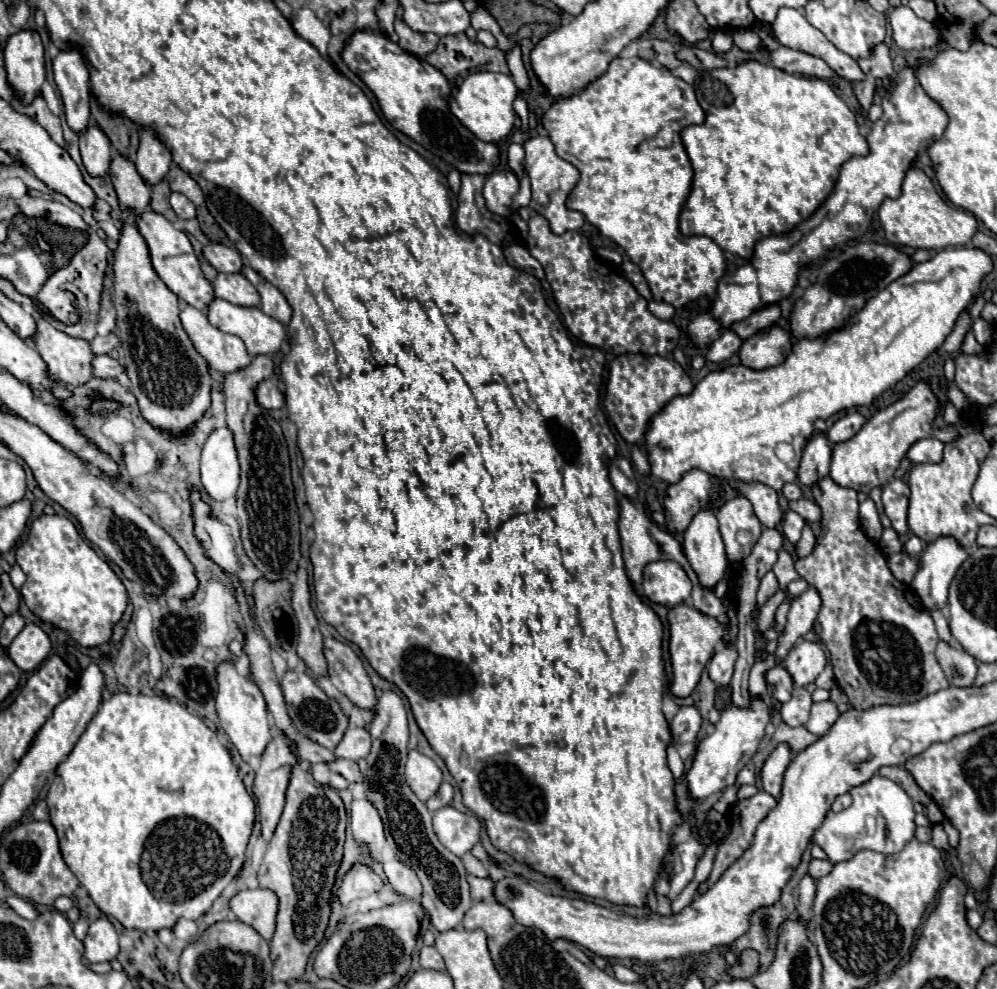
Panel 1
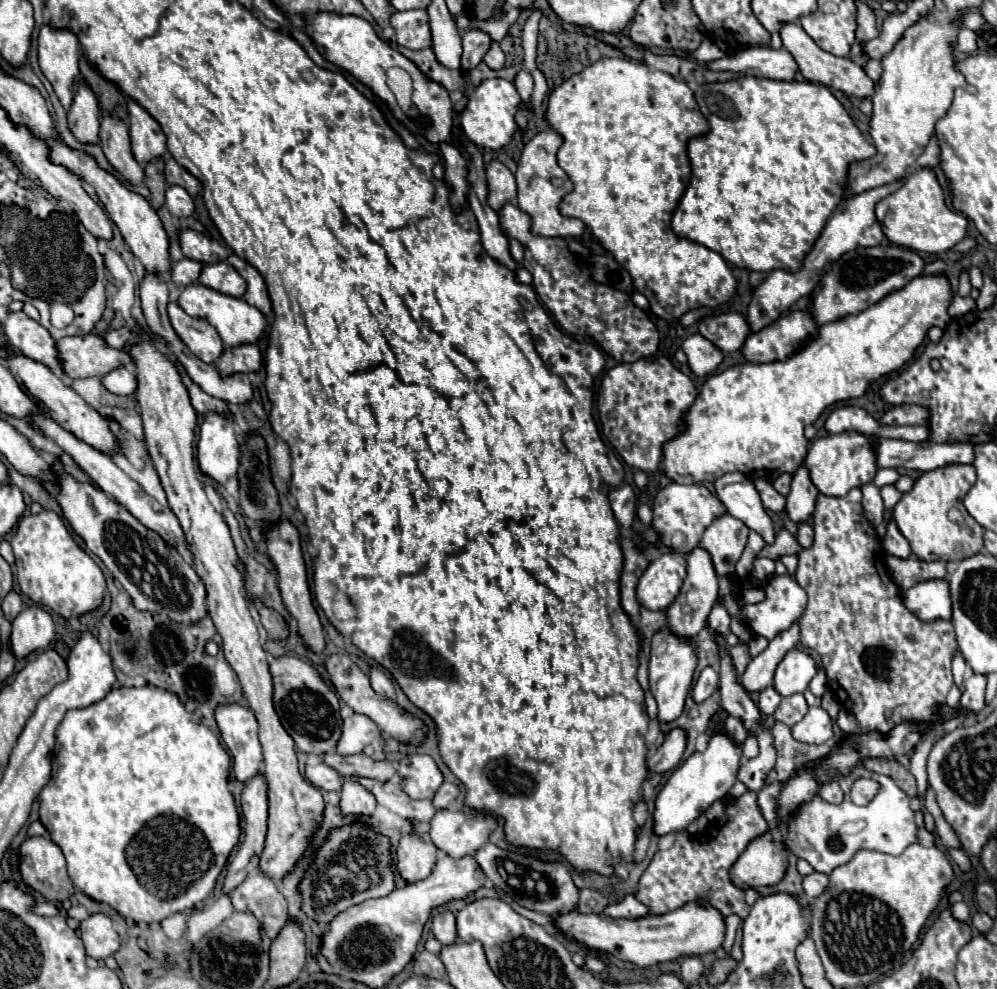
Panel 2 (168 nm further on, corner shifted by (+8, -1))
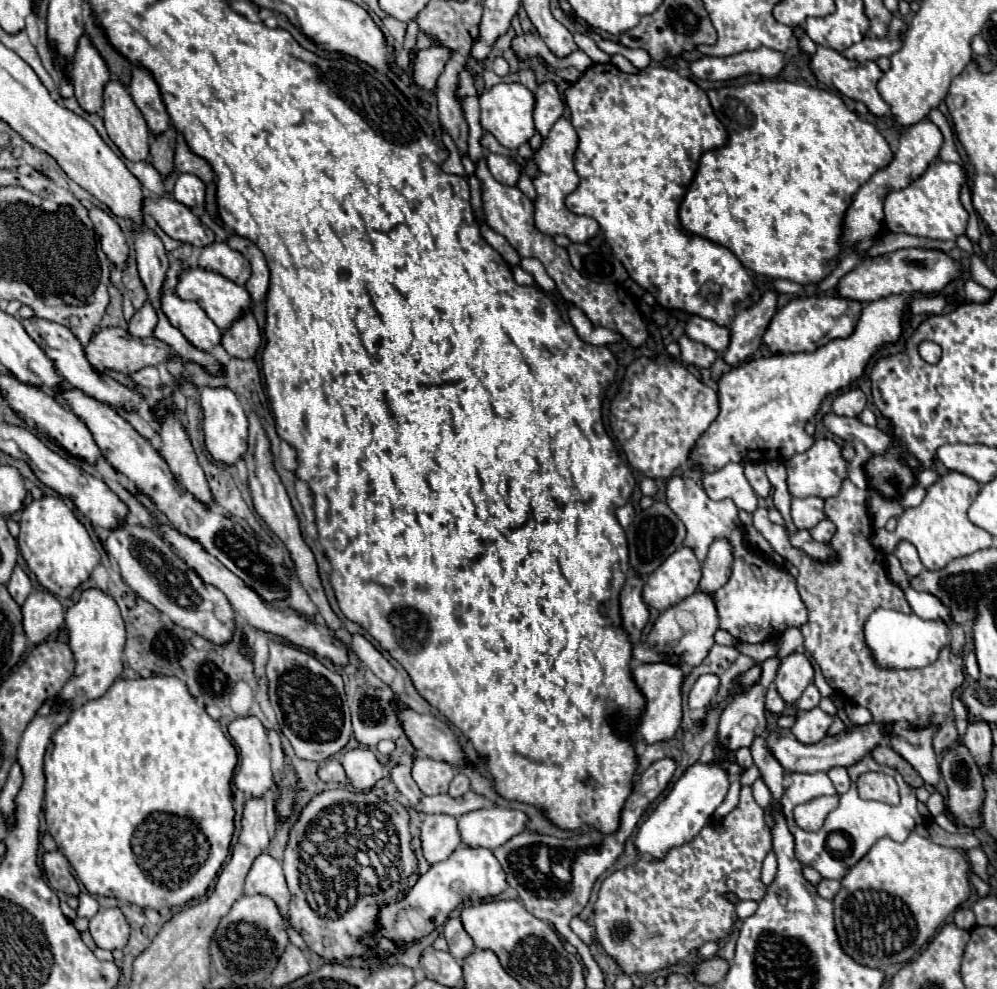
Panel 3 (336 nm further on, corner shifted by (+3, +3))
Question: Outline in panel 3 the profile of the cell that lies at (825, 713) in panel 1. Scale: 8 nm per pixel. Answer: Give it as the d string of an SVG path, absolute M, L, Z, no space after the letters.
M821 708L799 712L797 720L791 728L795 738L803 744L815 744L815 742L823 740L825 736L839 734L843 730L845 730L845 726L839 720L839 716L831 716L831 714L823 712Z

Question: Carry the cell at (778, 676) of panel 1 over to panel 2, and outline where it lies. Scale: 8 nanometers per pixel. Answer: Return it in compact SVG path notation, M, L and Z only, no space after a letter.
M768 688L768 690L762 690L760 692L760 698L758 698L758 708L762 714L774 714L774 710L778 708L782 696L774 690L774 688Z

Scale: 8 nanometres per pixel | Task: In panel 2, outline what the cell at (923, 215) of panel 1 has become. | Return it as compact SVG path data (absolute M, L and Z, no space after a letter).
M918 168L916 172L908 174L906 184L900 190L896 190L894 194L886 196L876 204L876 216L882 224L886 238L892 244L928 254L950 250L966 236L966 226L968 226L968 220L962 212L950 210L946 206L944 190L934 170L930 168Z

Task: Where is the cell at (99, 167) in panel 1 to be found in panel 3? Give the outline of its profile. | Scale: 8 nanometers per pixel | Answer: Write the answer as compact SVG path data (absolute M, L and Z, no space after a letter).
M81 36L79 40L71 80L79 106L85 112L99 112L103 106L103 90L111 80L111 74L105 66L105 60L91 46L87 36Z

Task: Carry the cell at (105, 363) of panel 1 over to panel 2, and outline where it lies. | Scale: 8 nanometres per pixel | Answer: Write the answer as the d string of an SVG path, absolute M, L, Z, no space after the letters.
M118 368L102 378L102 384L120 396L130 396L136 392L136 372L134 368Z

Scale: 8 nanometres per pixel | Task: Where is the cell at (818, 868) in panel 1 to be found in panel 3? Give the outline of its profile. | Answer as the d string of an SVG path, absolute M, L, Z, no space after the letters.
M823 878L819 884L817 884L817 892L819 896L831 900L835 894L837 894L837 888L841 888L839 880L829 880L829 878Z

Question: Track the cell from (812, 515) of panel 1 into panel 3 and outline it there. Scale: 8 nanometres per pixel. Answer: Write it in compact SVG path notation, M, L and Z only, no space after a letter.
M745 462L745 476L747 476L747 480L753 486L757 496L761 496L761 498L771 496L771 482L769 482L769 478L765 474L765 466L763 464Z

